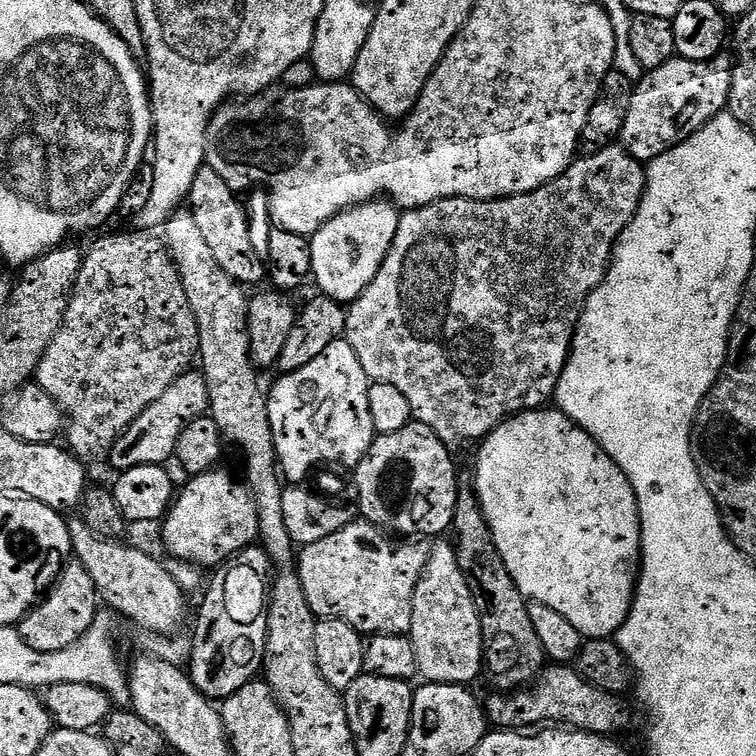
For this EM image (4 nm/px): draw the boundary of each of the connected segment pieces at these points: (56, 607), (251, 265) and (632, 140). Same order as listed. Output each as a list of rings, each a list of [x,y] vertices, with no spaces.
[[[72,558],[61,568],[60,575],[43,599],[20,621],[18,631],[26,646],[39,652],[66,650],[66,646],[78,642],[78,638],[82,638],[82,634],[90,630],[90,626],[96,621],[97,611],[98,593],[94,578],[86,574],[86,566]]]
[[[202,167],[194,178],[194,186],[190,193],[190,211],[194,222],[198,222],[198,231],[206,237],[206,243],[218,258],[218,266],[230,274],[237,284],[251,286],[251,284],[265,283],[266,260],[256,249],[252,241],[252,228],[248,225],[248,216],[242,205],[236,201],[237,193],[220,177],[213,168]]]
[[[721,54],[712,60],[673,58],[651,69],[632,89],[630,114],[626,114],[624,129],[619,135],[622,147],[635,160],[653,160],[693,136],[719,112],[725,111],[734,67],[733,61],[727,60],[726,56]]]

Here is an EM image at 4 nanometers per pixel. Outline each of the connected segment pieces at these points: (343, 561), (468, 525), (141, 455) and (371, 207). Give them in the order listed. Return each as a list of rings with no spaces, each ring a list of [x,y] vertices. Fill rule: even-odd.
[[[356,518],[338,530],[338,534],[330,534],[330,538],[322,538],[322,542],[299,549],[300,585],[317,618],[341,620],[362,634],[402,636],[411,633],[414,590],[424,572],[430,548],[424,542],[395,544],[391,538],[379,524]]]
[[[471,483],[459,485],[451,531],[456,532],[454,547],[458,566],[464,571],[468,585],[472,588],[480,625],[484,631],[486,672],[492,675],[492,680],[500,687],[497,689],[501,693],[508,694],[513,690],[523,689],[545,671],[546,657],[542,642],[538,642],[534,622],[530,622],[529,601],[518,590],[514,578],[510,578],[510,570],[506,570],[498,554],[494,538],[490,534],[490,526],[480,508],[480,499],[476,497],[476,489]]]
[[[189,370],[180,376],[154,402],[149,408],[136,419],[118,438],[118,442],[112,447],[110,463],[116,470],[133,468],[134,466],[150,466],[151,464],[167,465],[176,454],[178,438],[187,424],[205,415],[210,408],[210,393],[208,381],[204,379],[203,371]]]
[[[384,198],[356,204],[339,212],[333,220],[326,222],[310,237],[312,245],[312,276],[323,295],[332,300],[351,302],[357,300],[374,282],[390,246],[394,234],[398,234],[401,213],[395,203]]]

